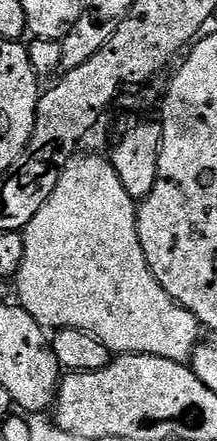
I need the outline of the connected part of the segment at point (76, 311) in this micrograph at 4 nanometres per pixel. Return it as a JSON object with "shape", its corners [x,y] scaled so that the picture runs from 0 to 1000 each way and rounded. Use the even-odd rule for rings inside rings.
{"shape":[[[387,349],[350,351],[346,361],[309,374],[304,385],[281,395],[281,413],[263,413],[263,431],[244,431],[244,440],[226,440],[226,458],[207,458],[207,467],[189,467],[171,494],[152,494],[152,503],[134,503],[134,512],[101,524],[120,558],[115,585],[97,594],[78,619],[78,637],[88,635],[83,687],[147,721],[175,726],[184,735],[212,739],[221,746],[350,744],[355,748],[392,748],[410,757],[465,766],[465,776],[484,776],[484,785],[502,785],[502,794],[516,803],[687,803],[724,812],[779,812],[783,816],[816,816],[829,821],[876,819],[880,810],[899,805],[903,789],[912,789],[926,778],[926,764],[917,764],[926,737],[917,726],[866,698],[839,698],[839,694],[733,646],[724,630],[687,612],[687,594],[650,567],[627,456],[608,454],[599,440],[576,431],[576,422],[558,413],[539,385],[516,376],[507,361],[498,361],[488,351],[382,351]]]}

